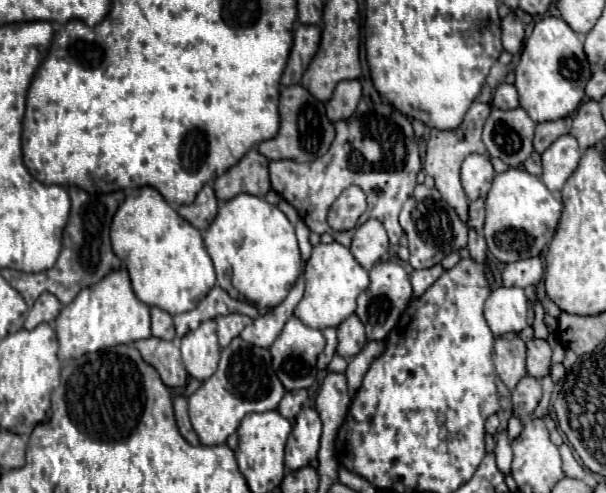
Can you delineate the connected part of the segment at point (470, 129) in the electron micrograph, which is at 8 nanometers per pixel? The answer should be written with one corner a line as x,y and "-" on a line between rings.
474,101
468,109
468,113
464,115
462,123
452,129
452,131
440,131
440,129
430,129
430,137
426,141
426,159
424,159
424,171
426,175
430,175
434,181
436,181
436,189
440,191
442,199
446,199
446,203
450,203
462,221
466,221
466,207
468,207
468,199
464,195
464,189
460,185
460,165
462,161
472,155
472,153
482,153
482,127
484,127
484,121
488,119
490,115
490,105
488,103
480,103
480,101

